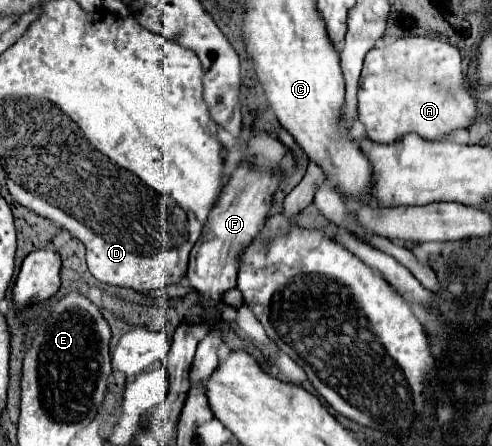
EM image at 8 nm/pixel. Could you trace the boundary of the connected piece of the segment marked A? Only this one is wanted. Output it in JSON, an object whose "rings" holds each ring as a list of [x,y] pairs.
{"rings":[[[400,37],[386,47],[368,51],[358,85],[358,119],[372,141],[390,145],[408,133],[418,133],[422,139],[436,141],[456,129],[468,129],[474,123],[476,113],[476,99],[472,97],[468,77],[462,71],[460,53],[450,43],[428,37]]]}

